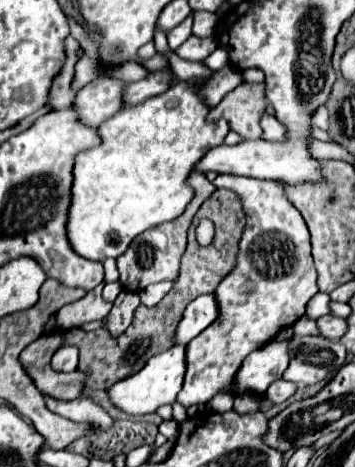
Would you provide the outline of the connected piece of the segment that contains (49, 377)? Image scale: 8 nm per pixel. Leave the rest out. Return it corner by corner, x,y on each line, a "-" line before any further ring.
49,331
41,335
37,341
27,345
19,361
27,375
33,379
35,387
45,395
61,401
71,401
77,399
81,389
83,389
83,379
85,375
75,371
75,373
57,373
51,369
49,361
55,349
61,347
61,335
59,331

